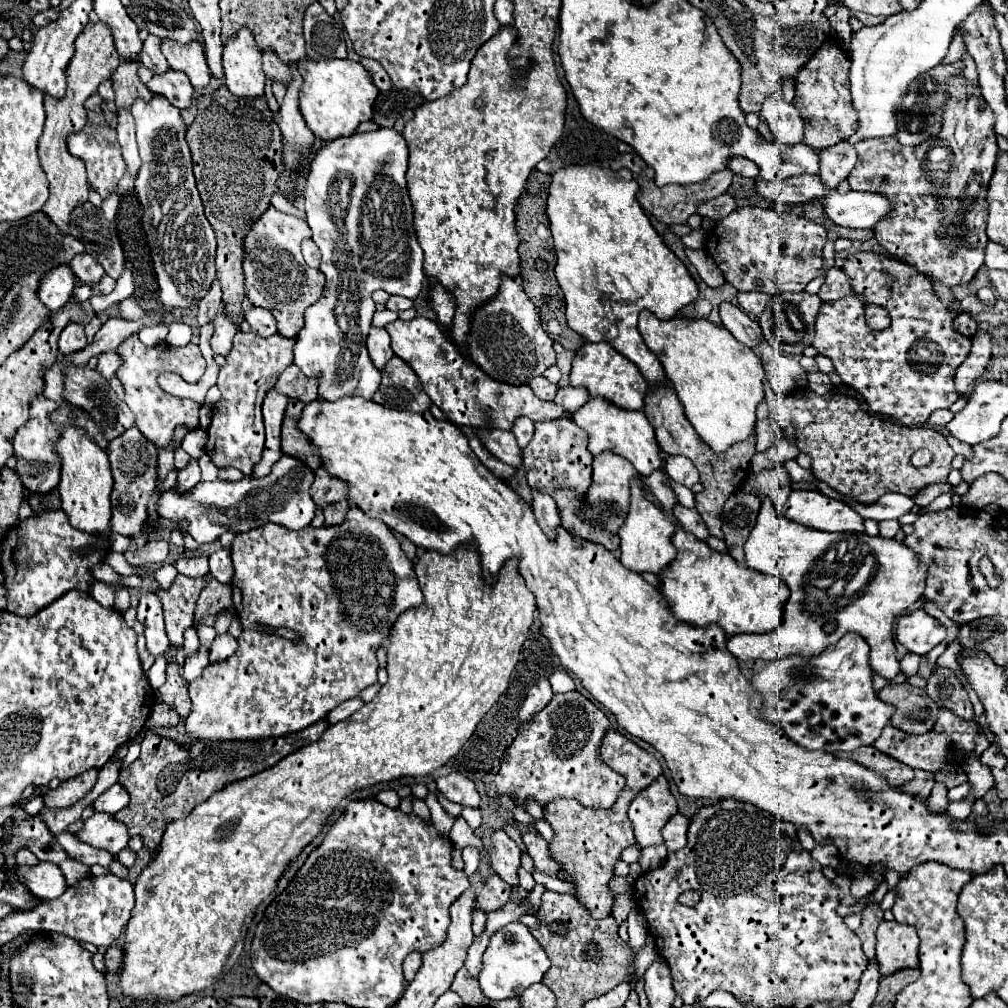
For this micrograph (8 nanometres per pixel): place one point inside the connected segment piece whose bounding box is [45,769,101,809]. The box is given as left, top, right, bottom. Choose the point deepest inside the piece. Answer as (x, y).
(69, 792)

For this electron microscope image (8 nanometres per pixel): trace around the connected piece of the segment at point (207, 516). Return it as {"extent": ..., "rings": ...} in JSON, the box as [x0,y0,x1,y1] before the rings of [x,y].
{"extent":[157,455,315,543],"rings":[[[283,455],[281,461],[273,465],[273,471],[263,479],[243,477],[241,481],[201,481],[187,493],[169,489],[161,495],[157,513],[173,523],[185,519],[187,531],[197,543],[211,543],[219,539],[227,529],[241,533],[265,523],[287,525],[287,529],[303,529],[313,521],[315,513],[315,501],[309,493],[313,479],[315,473],[311,473],[305,461]]]}

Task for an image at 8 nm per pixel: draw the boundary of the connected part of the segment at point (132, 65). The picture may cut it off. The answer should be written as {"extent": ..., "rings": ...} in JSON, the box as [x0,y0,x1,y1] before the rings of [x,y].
{"extent":[111,59,151,107],"rings":[[[123,59],[119,63],[119,67],[113,71],[111,81],[113,81],[113,89],[115,89],[115,103],[119,105],[127,105],[131,107],[131,101],[135,101],[135,97],[151,97],[147,85],[139,79],[137,69],[139,69],[139,61],[127,61]]]}

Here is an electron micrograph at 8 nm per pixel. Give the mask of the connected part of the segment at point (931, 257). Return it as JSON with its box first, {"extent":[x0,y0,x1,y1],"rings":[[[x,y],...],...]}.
{"extent":[847,75,999,287],"rings":[[[963,75],[955,77],[951,81],[949,93],[951,93],[951,105],[945,109],[943,129],[935,139],[925,141],[917,147],[903,147],[893,137],[885,139],[867,139],[859,141],[855,145],[859,161],[849,173],[847,181],[853,191],[877,191],[883,193],[887,199],[893,201],[895,213],[889,213],[879,225],[873,229],[875,239],[891,253],[895,259],[913,265],[915,269],[921,269],[923,275],[937,279],[949,287],[967,283],[975,277],[977,269],[983,265],[983,253],[987,247],[987,233],[985,233],[985,221],[987,221],[987,181],[991,179],[991,169],[995,167],[995,157],[999,153],[997,139],[993,125],[967,125],[963,119],[963,109],[959,109],[961,103],[977,103],[981,105],[981,95],[973,89],[969,89],[963,81]]]}

